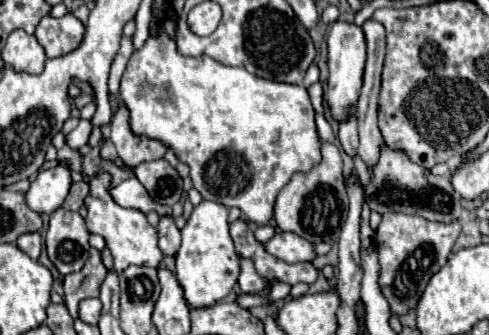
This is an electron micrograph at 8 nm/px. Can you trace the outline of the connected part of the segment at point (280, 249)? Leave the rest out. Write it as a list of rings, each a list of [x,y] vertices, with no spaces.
[[[278,232],[270,242],[266,242],[266,250],[278,260],[284,260],[288,264],[312,262],[316,258],[314,244],[302,240],[302,236],[294,232]]]

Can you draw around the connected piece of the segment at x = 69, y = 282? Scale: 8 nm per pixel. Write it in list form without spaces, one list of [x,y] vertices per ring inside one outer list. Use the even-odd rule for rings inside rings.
[[[96,248],[90,250],[90,258],[84,264],[84,268],[76,274],[68,274],[64,278],[64,302],[70,310],[72,318],[78,318],[78,304],[84,298],[98,296],[100,284],[106,276],[106,268],[102,264],[102,256]]]

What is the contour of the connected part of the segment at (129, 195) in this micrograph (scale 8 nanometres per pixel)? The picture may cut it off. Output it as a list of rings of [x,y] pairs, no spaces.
[[[134,176],[124,180],[122,184],[110,188],[110,196],[114,198],[116,204],[120,204],[124,208],[134,208],[144,214],[156,211],[159,216],[173,215],[171,207],[152,200],[152,196],[146,192],[146,188],[142,188],[142,184]]]

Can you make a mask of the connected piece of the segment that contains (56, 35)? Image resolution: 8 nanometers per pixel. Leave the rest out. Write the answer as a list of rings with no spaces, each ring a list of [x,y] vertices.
[[[66,14],[62,18],[44,16],[36,30],[36,38],[48,58],[64,56],[78,48],[78,44],[82,42],[82,34],[84,24],[72,14]]]

